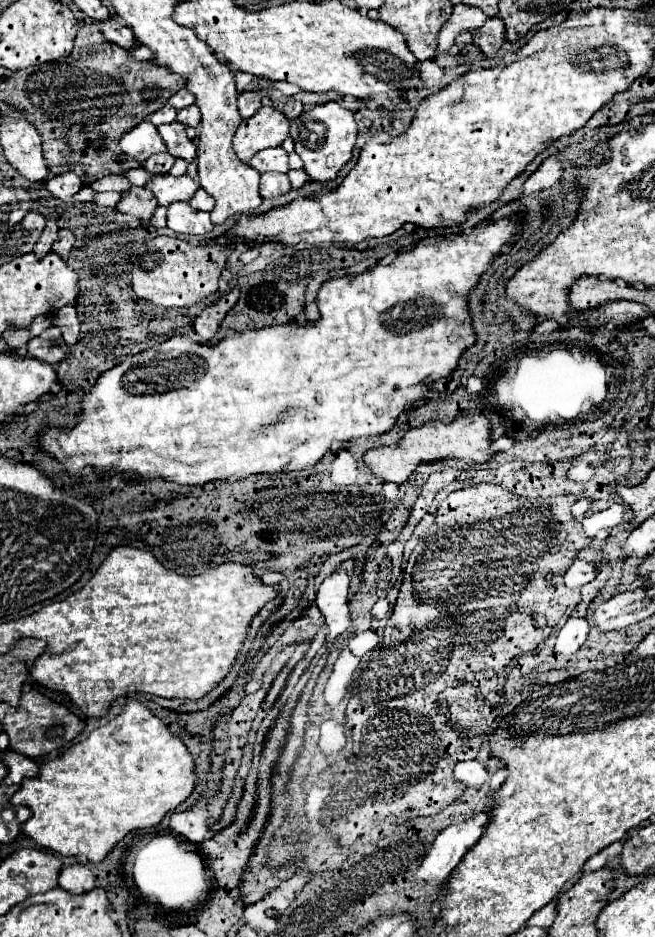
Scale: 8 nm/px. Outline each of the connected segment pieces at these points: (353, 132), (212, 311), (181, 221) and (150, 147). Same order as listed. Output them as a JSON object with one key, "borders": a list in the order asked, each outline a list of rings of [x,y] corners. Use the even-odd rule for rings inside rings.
{"borders":[[[[325,102],[313,106],[291,122],[291,138],[295,142],[295,152],[305,162],[305,172],[309,178],[327,182],[333,180],[341,166],[351,158],[357,138],[357,122],[353,112],[345,110],[339,102]]],[[[235,286],[235,288],[231,288],[229,292],[221,294],[221,298],[219,298],[215,304],[207,306],[207,308],[193,320],[195,332],[197,332],[205,342],[209,342],[209,340],[215,336],[215,332],[217,332],[217,328],[219,328],[219,322],[221,322],[221,320],[225,318],[225,314],[231,310],[231,306],[235,304],[237,296],[239,296],[239,288]]],[[[173,202],[167,208],[167,228],[183,234],[205,234],[211,230],[209,212],[197,212],[187,202]]],[[[141,122],[139,126],[127,130],[121,140],[119,140],[121,150],[135,158],[137,162],[147,160],[147,156],[157,154],[157,152],[165,152],[167,148],[161,142],[161,136],[157,132],[157,128],[151,122]]]]}

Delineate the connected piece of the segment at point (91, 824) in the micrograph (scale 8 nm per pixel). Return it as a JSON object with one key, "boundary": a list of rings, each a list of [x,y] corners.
{"boundary":[[[129,700],[121,714],[105,726],[95,728],[85,740],[73,744],[55,760],[39,764],[39,774],[25,778],[21,788],[13,794],[11,804],[31,808],[33,816],[21,824],[21,832],[33,838],[39,846],[51,848],[61,856],[77,856],[85,852],[91,862],[101,862],[107,852],[131,830],[149,828],[175,810],[191,792],[195,784],[193,758],[181,738],[173,736],[167,726],[141,702]]]}

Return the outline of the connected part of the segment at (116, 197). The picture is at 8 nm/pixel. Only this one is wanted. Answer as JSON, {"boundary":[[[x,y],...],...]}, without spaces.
{"boundary":[[[96,192],[95,203],[100,206],[115,208],[117,202],[120,200],[120,194],[117,192]]]}

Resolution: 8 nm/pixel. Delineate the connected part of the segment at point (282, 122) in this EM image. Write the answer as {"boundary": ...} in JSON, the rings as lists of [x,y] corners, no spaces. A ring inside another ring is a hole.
{"boundary":[[[261,106],[259,112],[241,122],[233,136],[233,148],[243,162],[249,162],[255,152],[279,146],[289,136],[287,116],[271,106]]]}

